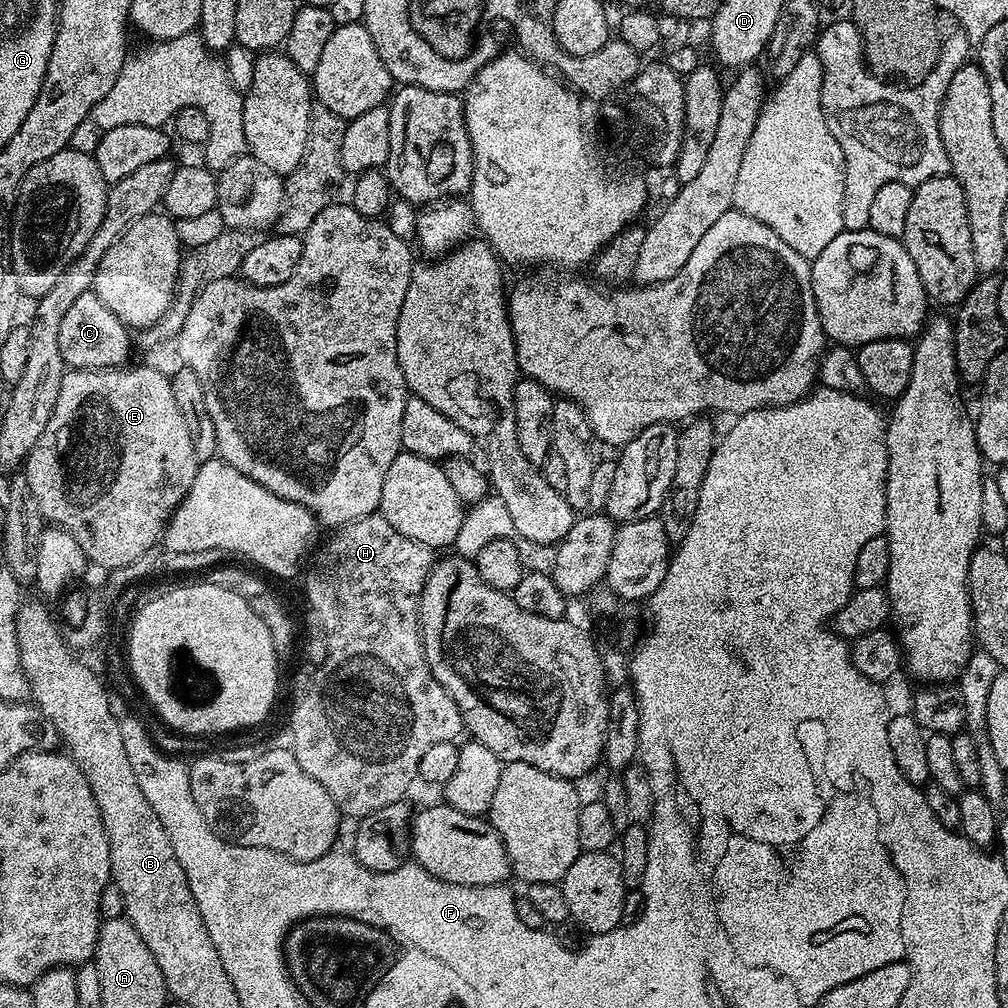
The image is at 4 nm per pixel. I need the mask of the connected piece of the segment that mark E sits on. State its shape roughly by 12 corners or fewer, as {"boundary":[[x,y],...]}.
{"boundary":[[156,368],[65,371],[22,465],[104,570],[161,543],[198,462]]}

